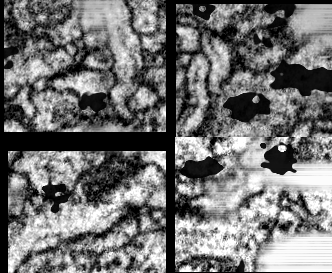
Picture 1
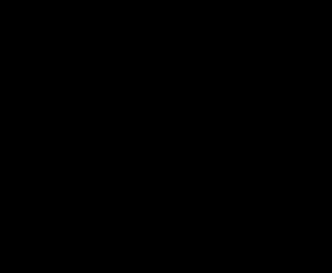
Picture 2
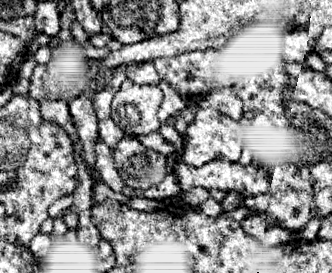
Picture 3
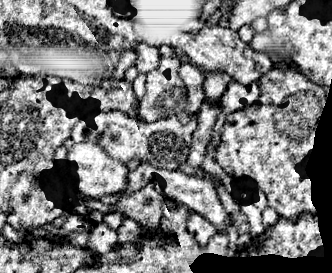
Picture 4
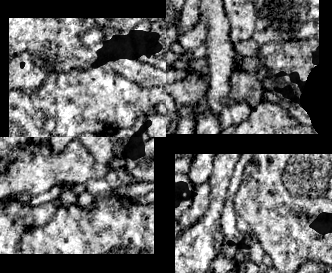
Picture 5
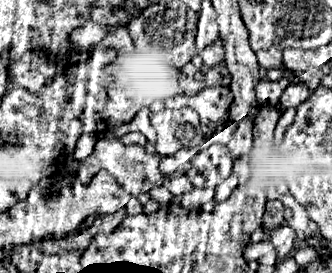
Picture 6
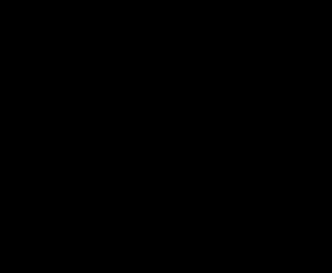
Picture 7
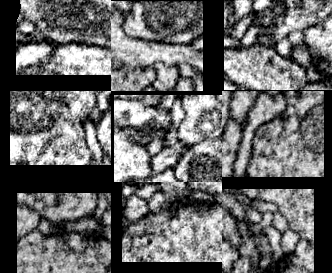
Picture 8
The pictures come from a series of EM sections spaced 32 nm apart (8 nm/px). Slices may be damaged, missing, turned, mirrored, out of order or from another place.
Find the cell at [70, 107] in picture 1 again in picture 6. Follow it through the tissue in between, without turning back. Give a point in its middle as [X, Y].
[177, 130]

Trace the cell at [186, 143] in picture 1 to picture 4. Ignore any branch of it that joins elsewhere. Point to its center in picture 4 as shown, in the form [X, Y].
[95, 174]

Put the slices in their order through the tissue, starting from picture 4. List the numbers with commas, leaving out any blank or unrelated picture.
4, 8, 3, 5, 6, 1

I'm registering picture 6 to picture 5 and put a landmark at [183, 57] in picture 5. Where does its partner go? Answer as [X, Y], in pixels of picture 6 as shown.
[204, 70]

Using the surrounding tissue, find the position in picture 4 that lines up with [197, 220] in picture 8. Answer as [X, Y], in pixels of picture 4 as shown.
[168, 248]

